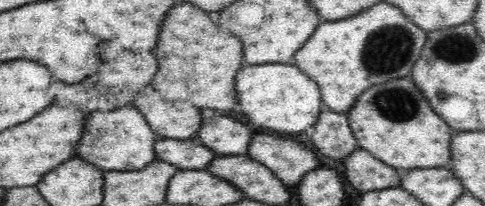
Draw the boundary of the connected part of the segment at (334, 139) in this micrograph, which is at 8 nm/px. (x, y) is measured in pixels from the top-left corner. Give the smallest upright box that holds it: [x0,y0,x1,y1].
[309,108,359,159]

